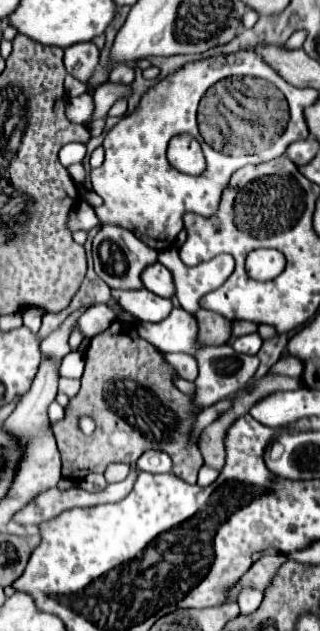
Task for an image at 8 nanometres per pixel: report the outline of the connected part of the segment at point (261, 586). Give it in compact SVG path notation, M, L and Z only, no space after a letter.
M286 554L282 556L262 556L258 562L252 564L252 568L228 590L228 598L226 598L226 604L230 602L236 602L238 600L238 594L244 590L244 588L252 588L252 590L260 590L260 592L266 592L270 582L274 580L276 572L280 570L280 566L284 562L288 562L290 558Z

